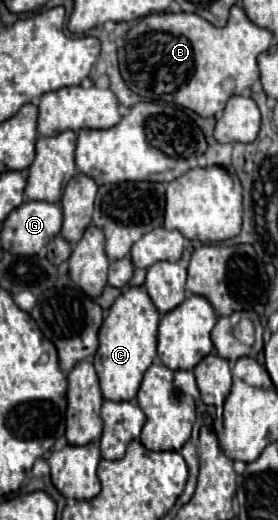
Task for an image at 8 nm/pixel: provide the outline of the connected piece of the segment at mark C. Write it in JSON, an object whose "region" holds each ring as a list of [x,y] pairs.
{"region":[[[129,287],[115,299],[107,319],[99,329],[99,349],[93,359],[101,383],[101,393],[105,399],[111,401],[135,399],[143,373],[157,355],[157,325],[159,313],[151,297],[147,295],[145,287]]]}

